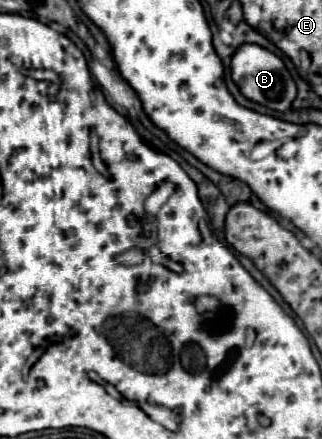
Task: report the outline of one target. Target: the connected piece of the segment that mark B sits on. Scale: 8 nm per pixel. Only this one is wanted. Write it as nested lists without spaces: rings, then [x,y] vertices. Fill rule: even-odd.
[[[244,44],[236,50],[236,54],[232,56],[232,80],[238,84],[240,92],[246,98],[250,98],[252,102],[258,102],[274,112],[286,112],[296,98],[296,84],[290,76],[290,72],[286,70],[284,62],[270,50],[256,46],[256,44]]]

